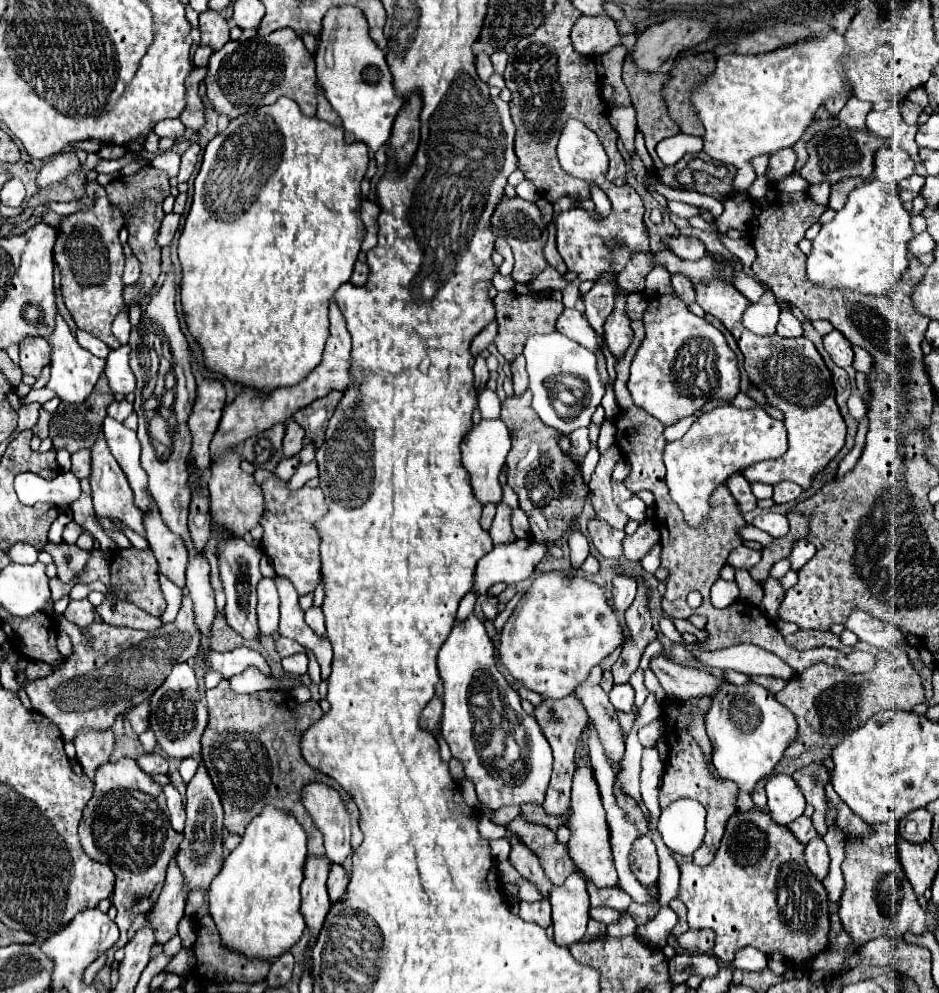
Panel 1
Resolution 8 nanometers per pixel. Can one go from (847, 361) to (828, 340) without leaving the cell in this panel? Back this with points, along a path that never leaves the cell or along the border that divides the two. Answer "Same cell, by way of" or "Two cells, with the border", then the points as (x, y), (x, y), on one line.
Same cell, by way of (846, 360)

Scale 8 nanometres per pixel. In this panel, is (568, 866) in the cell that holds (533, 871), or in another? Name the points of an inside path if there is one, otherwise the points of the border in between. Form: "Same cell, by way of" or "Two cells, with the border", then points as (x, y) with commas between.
Two cells, with the border (509, 833), (516, 833), (523, 840), (523, 843), (528, 845), (531, 851), (535, 852), (535, 855), (542, 861), (543, 867), (554, 886)

